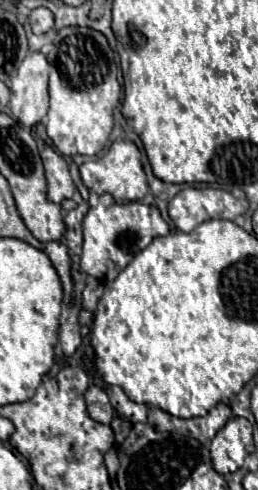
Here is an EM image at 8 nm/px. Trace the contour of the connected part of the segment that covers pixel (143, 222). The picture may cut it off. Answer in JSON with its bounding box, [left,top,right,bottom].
[81,195,169,283]

